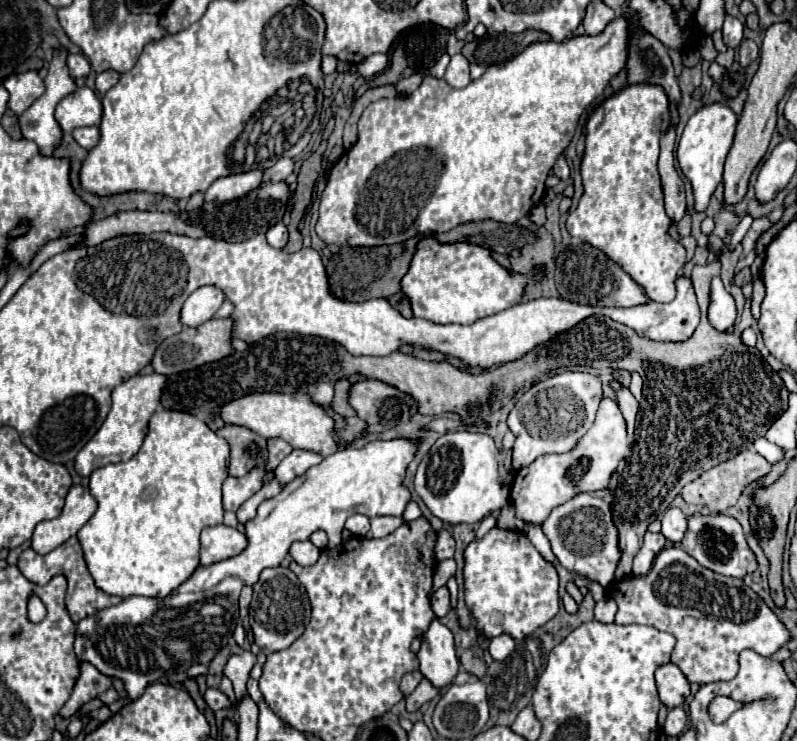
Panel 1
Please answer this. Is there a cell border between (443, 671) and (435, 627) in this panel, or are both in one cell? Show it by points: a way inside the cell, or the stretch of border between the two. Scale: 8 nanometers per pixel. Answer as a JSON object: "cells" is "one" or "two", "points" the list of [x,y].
{"cells":"one","points":[[434,643]]}

